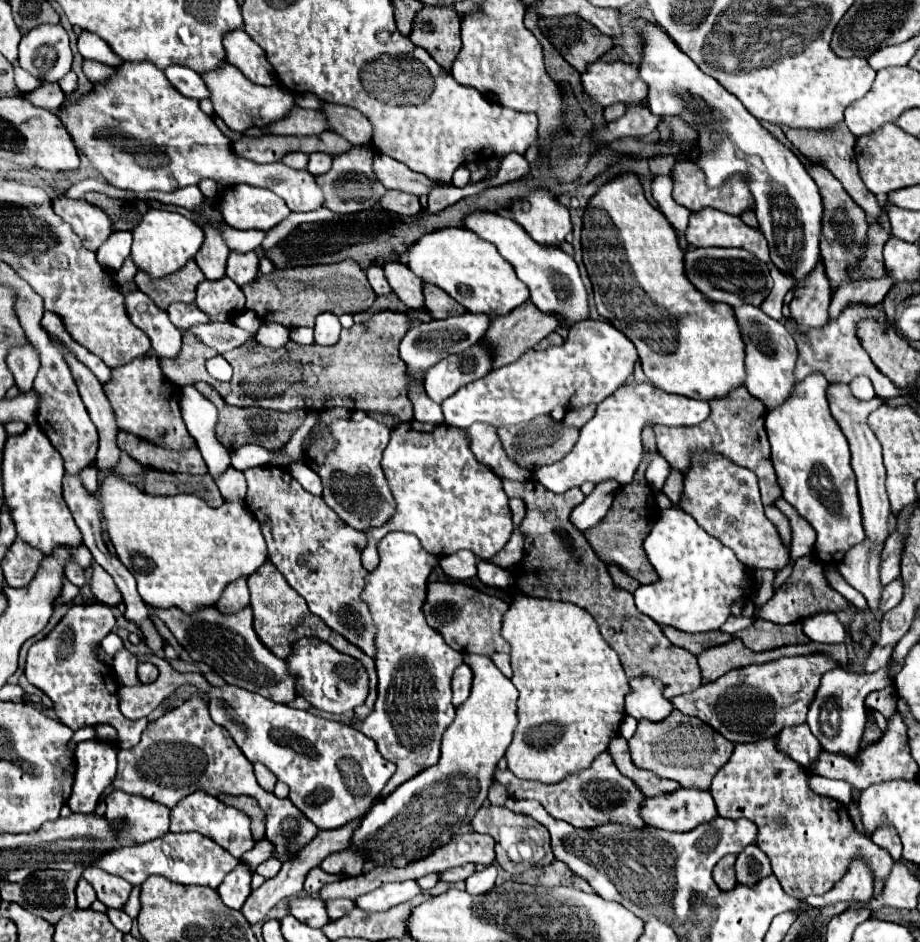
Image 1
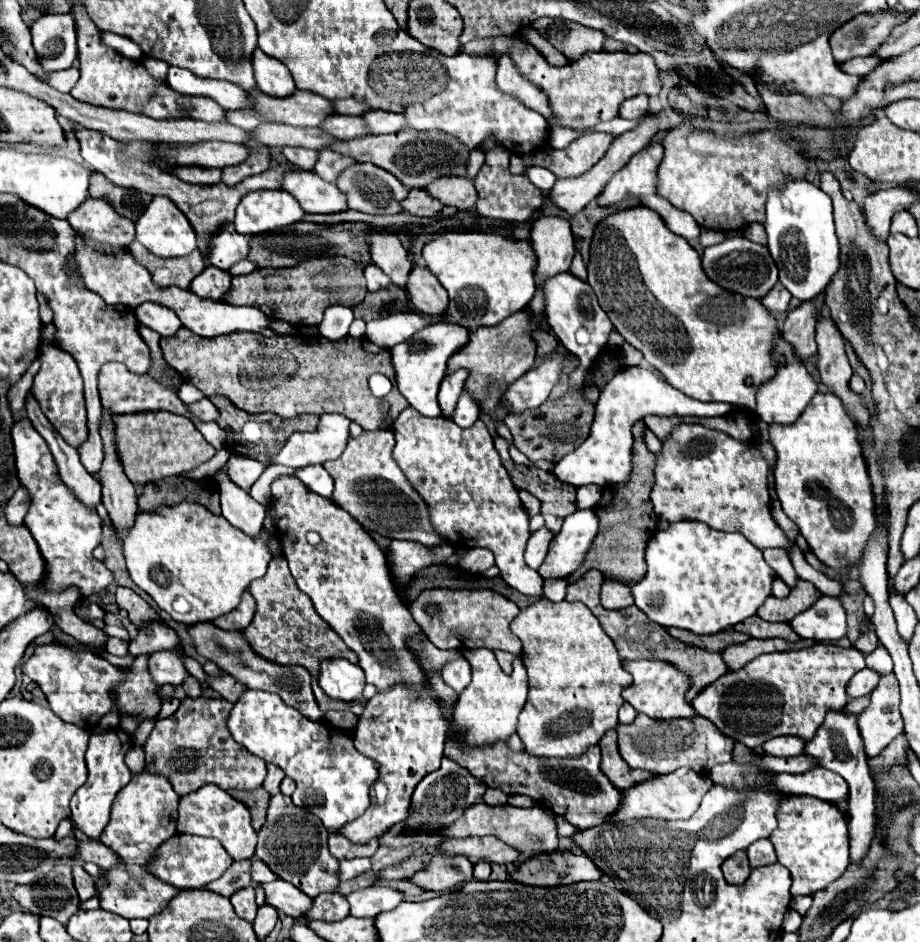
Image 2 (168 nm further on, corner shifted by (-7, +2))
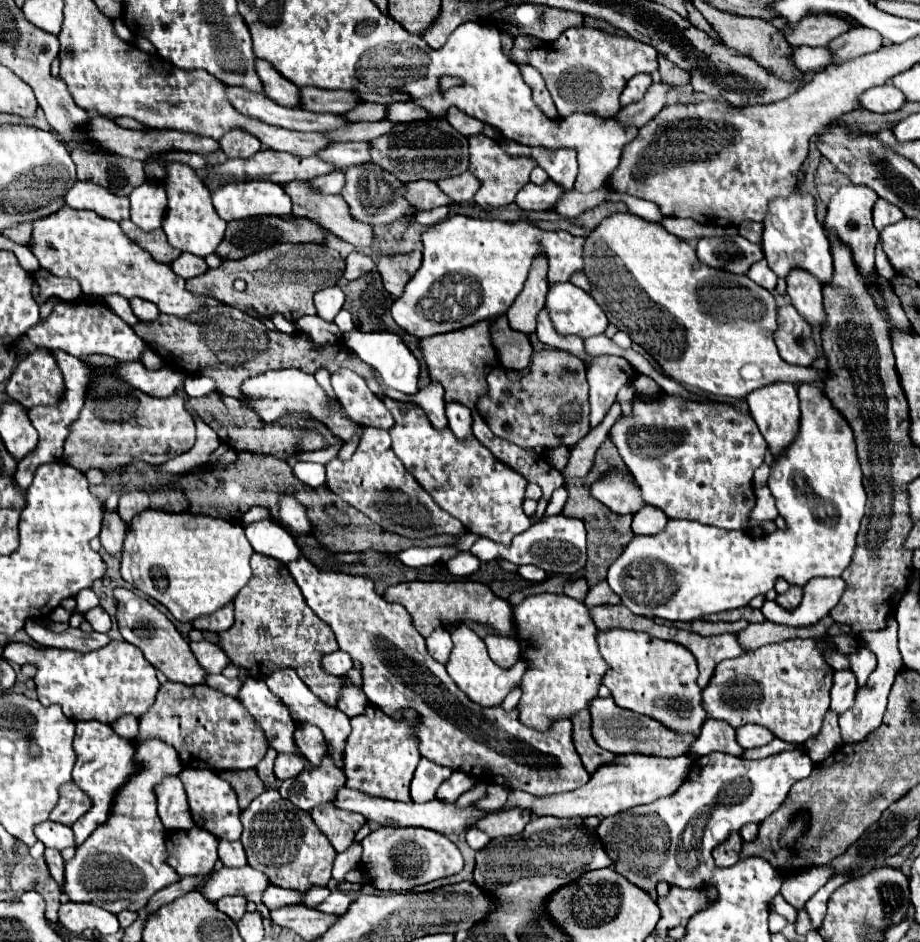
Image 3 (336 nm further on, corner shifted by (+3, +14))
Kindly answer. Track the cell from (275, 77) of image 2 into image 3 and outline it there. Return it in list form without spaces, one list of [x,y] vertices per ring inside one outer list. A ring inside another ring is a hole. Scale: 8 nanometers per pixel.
[[[256,61],[256,69],[264,83],[264,91],[272,101],[284,107],[294,107],[294,109],[302,105],[300,89],[296,85],[290,85],[290,81],[286,81],[284,77],[278,77],[278,73],[274,73],[274,69],[266,65],[266,61]]]

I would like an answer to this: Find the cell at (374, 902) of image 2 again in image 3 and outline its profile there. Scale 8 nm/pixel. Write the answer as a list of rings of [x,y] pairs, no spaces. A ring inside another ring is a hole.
[[[334,891],[334,893],[330,893],[330,895],[326,897],[326,901],[322,901],[320,905],[316,905],[314,909],[322,911],[322,913],[334,913],[334,915],[342,915],[342,913],[348,909],[348,905],[350,905],[350,901],[352,901],[352,899],[354,899],[354,895],[350,895],[350,893]]]

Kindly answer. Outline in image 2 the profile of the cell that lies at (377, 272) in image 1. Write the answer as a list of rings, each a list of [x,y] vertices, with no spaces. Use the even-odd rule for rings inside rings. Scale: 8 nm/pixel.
[[[376,265],[364,267],[364,275],[366,275],[366,283],[368,283],[368,289],[370,289],[370,291],[386,289],[388,283],[390,283],[390,277],[388,277],[382,269],[378,269]]]

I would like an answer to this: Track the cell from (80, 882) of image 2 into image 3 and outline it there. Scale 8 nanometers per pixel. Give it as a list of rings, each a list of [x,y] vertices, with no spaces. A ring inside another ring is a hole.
[[[46,849],[44,851],[44,859],[46,859],[46,865],[48,865],[48,871],[52,875],[52,879],[62,885],[62,875],[64,875],[64,859],[60,855],[60,851],[56,849]]]

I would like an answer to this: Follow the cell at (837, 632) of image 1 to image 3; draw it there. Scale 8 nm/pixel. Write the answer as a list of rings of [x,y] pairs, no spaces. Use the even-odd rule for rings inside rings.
[[[816,577],[806,583],[804,587],[804,599],[798,605],[796,611],[786,613],[776,601],[764,601],[762,615],[768,621],[790,625],[790,627],[806,627],[820,621],[824,615],[830,613],[830,609],[838,603],[846,589],[846,583],[842,577]]]

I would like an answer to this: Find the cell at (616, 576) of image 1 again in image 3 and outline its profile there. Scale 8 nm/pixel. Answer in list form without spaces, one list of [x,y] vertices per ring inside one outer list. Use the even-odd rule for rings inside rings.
[[[606,581],[594,585],[594,587],[588,591],[588,595],[586,595],[586,605],[588,605],[588,607],[590,607],[590,605],[618,605],[618,603],[620,603],[620,601],[618,601],[618,595],[612,593],[612,589],[608,587]]]

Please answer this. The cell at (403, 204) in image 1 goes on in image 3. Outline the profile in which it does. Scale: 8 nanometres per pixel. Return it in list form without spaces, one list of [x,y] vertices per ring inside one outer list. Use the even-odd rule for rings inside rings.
[[[414,181],[414,185],[406,185],[406,187],[408,187],[408,201],[418,211],[428,211],[452,203],[452,199],[446,193],[442,193],[442,189],[432,181]]]

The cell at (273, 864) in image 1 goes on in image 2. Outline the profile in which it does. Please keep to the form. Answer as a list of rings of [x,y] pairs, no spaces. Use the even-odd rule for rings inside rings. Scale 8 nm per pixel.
[[[254,859],[250,873],[252,873],[254,883],[272,883],[272,881],[276,881],[276,873],[272,873],[272,869],[268,869],[268,865],[260,859]]]

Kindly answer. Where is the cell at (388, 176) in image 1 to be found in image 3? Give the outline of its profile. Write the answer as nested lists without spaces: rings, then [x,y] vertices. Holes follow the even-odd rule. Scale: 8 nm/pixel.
[[[470,171],[446,181],[438,181],[438,185],[446,195],[452,197],[454,203],[472,203],[476,191],[480,189],[480,181]]]

